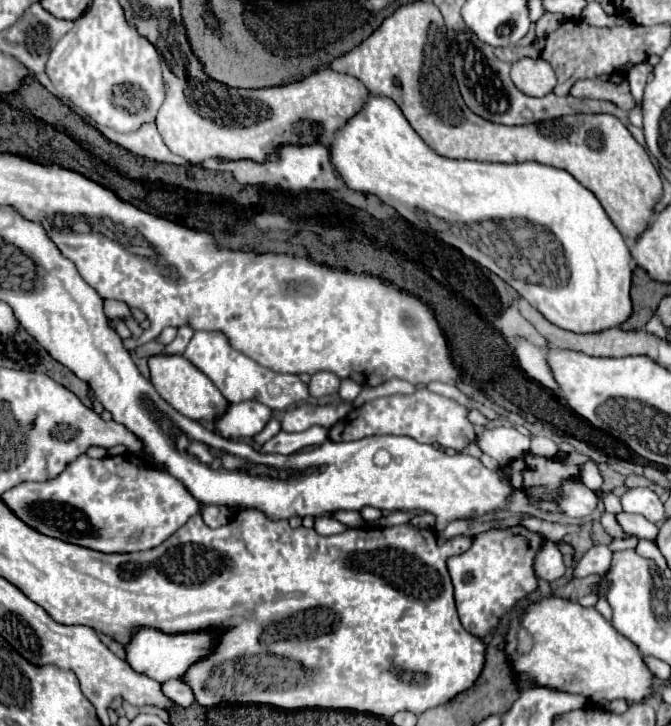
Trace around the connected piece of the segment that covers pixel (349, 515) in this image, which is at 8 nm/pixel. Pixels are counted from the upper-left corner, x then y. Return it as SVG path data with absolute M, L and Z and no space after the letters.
M336 511L334 517L336 517L340 523L344 523L346 527L366 527L366 525L368 525L358 511Z

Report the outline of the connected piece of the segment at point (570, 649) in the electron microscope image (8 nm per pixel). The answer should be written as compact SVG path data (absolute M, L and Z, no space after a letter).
M548 597L526 609L516 641L514 635L508 635L506 653L522 683L538 681L540 685L580 693L592 703L610 703L614 699L640 703L654 693L654 675L638 647L618 633L594 607L580 607L560 597Z

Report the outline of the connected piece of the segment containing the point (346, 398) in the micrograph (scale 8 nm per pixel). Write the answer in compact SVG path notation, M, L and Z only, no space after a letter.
M344 379L342 385L340 385L340 399L342 399L344 403L352 403L352 401L358 397L360 391L362 391L362 387L360 387L356 381Z

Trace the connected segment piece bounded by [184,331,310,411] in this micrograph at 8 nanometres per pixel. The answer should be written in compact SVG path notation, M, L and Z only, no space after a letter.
M196 331L184 351L184 357L212 379L212 383L220 389L220 393L226 397L228 403L240 403L252 399L264 403L270 409L284 411L286 407L294 403L304 403L310 397L308 385L302 383L298 375L282 375L258 365L250 357L234 351L222 333Z

